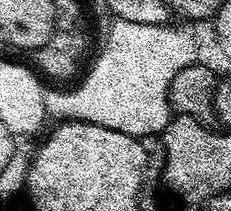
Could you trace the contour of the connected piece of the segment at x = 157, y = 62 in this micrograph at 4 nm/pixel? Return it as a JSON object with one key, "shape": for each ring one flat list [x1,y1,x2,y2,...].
{"shape":[[114,19,112,27,109,32,109,36,103,40,103,48,99,54,99,58,94,62,91,72,84,73,84,76,80,79,81,84,77,89,71,90,52,90,51,88,44,89,45,94,45,110,47,117,50,121,57,120,56,122,82,122,83,124,105,126,107,129,117,130,119,133,129,134,135,139,146,139,147,136,155,134,160,135,164,129,168,127,173,119,173,113,171,110,171,104,168,102,168,90,171,85,171,80,181,72,181,70,187,68,189,65,198,63,199,50,197,48,196,38,187,30,183,28,175,28,173,24,153,24,153,23,139,23,130,22,124,19]]}

